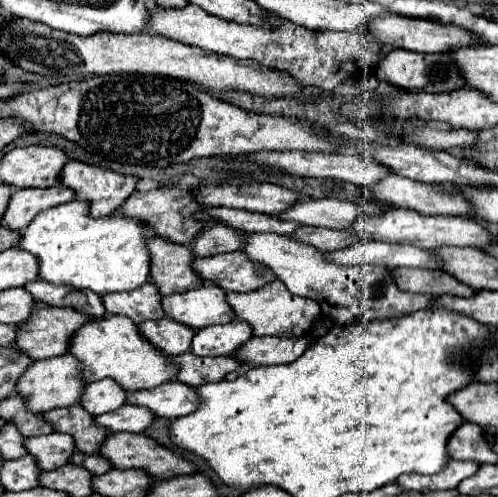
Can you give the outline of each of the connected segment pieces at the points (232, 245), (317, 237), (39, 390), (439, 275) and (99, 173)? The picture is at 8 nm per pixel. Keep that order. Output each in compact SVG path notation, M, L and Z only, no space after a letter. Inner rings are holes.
M211 225L201 231L201 235L191 243L191 251L195 257L211 257L219 253L239 251L243 245L243 231L235 231L225 225Z
M301 227L301 229L293 231L291 237L295 241L305 243L309 247L315 247L319 251L343 249L343 247L349 247L349 245L359 241L349 231L333 231L333 229L325 229L325 227Z
M69 353L61 357L51 357L43 361L33 361L31 367L17 379L17 395L23 397L27 411L31 413L45 413L57 407L71 407L77 403L85 383L81 383L81 367L77 365L77 359Z
M393 269L393 279L403 291L415 291L425 295L457 295L457 297L471 297L475 291L455 277L445 275L439 269Z
M67 161L65 167L59 171L59 181L75 193L75 199L89 203L91 217L107 217L111 215L133 191L135 191L135 177L113 173L103 167L93 167L81 161Z

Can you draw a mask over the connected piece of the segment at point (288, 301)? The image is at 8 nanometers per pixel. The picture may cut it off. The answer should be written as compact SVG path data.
M279 279L267 283L259 291L227 293L227 303L239 321L245 321L251 325L253 337L265 337L265 335L301 337L313 327L315 319L319 317L319 305L313 303L313 299L305 299L289 293Z

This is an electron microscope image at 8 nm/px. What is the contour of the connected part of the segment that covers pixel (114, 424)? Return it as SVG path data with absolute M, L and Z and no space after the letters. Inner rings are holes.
M121 405L117 411L95 417L95 425L107 429L109 433L143 433L153 423L153 413L145 407Z

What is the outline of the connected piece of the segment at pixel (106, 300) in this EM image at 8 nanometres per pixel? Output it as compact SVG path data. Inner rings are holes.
M145 283L143 287L137 287L133 291L121 291L121 293L109 293L103 297L103 305L107 313L113 315L125 315L135 325L147 321L147 319L161 319L165 317L161 309L161 295L153 283Z

